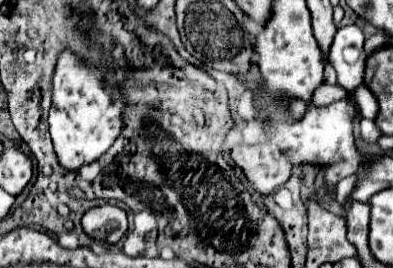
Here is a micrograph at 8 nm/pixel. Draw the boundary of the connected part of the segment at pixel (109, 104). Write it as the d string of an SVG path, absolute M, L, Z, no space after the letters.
M64 51L58 59L48 123L58 163L62 163L68 171L78 171L82 165L96 161L110 149L122 129L120 113L124 101L120 95L110 95L104 89L104 75L106 69L88 67L70 51Z

